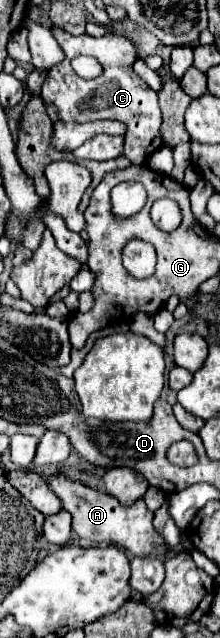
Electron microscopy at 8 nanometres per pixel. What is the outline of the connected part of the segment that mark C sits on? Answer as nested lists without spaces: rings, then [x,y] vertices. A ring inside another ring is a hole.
[[[52,29],[52,33],[56,35],[60,47],[66,53],[64,63],[56,65],[50,69],[50,77],[48,81],[42,85],[42,99],[52,101],[58,107],[60,119],[62,121],[76,121],[76,123],[86,123],[86,121],[96,121],[96,119],[118,119],[126,125],[126,135],[124,135],[124,157],[130,159],[132,165],[144,165],[148,161],[148,157],[162,147],[162,139],[160,139],[160,125],[162,125],[162,113],[158,107],[158,93],[154,89],[150,89],[132,69],[134,61],[138,59],[138,51],[136,51],[136,43],[128,37],[122,35],[106,35],[106,37],[90,37],[90,35],[78,35],[72,37],[66,31],[56,31]],[[78,55],[90,55],[96,57],[98,63],[104,67],[104,73],[92,81],[82,79],[80,75],[74,73],[74,69],[70,67],[70,61]]]

